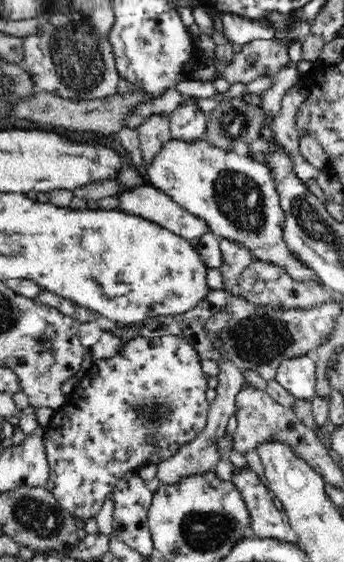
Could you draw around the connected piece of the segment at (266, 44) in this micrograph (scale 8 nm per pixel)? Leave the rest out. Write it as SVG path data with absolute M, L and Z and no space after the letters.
M275 37L256 39L242 45L240 52L225 68L225 79L230 83L250 83L260 75L276 75L292 64L289 46Z

